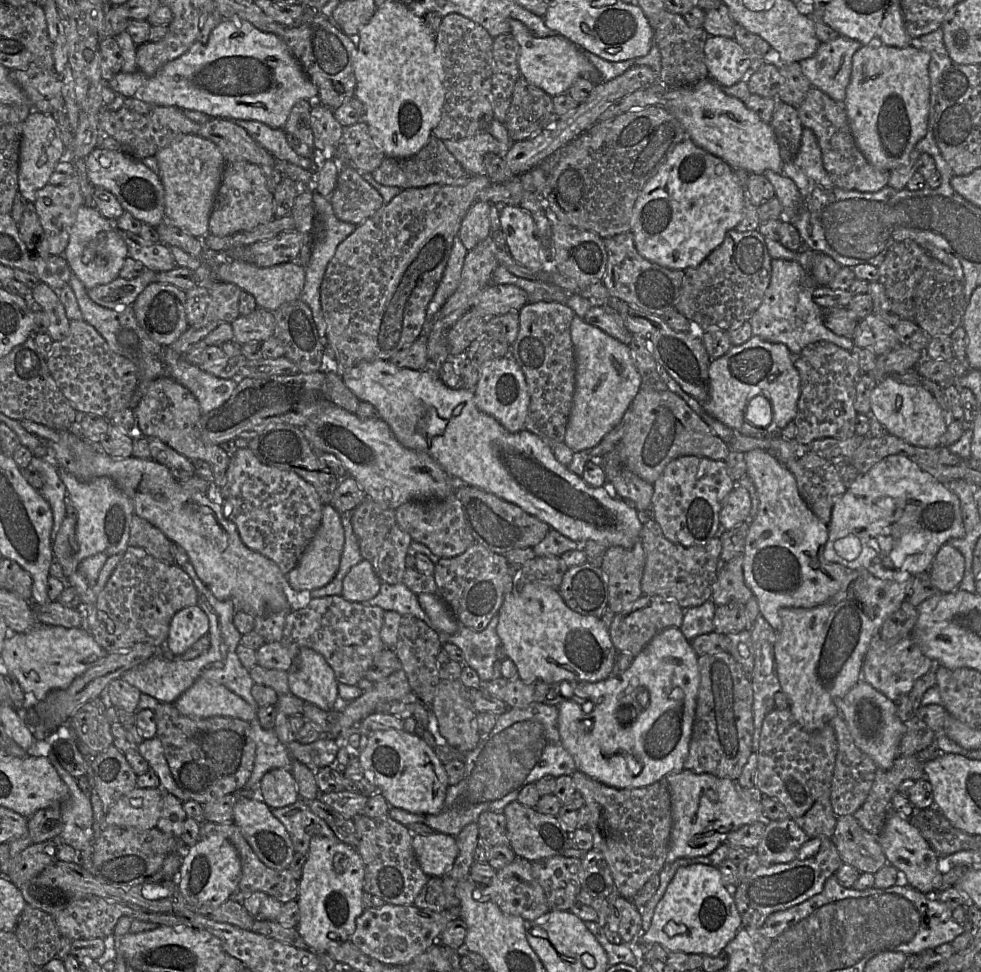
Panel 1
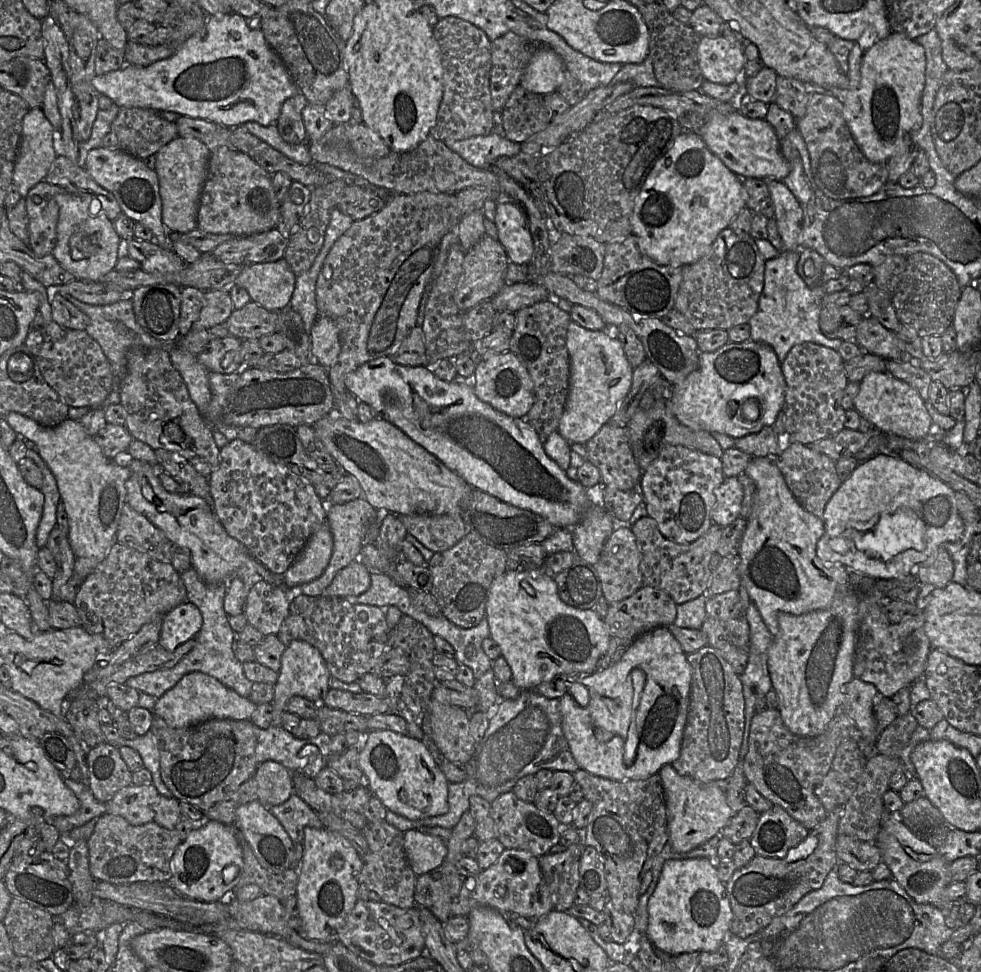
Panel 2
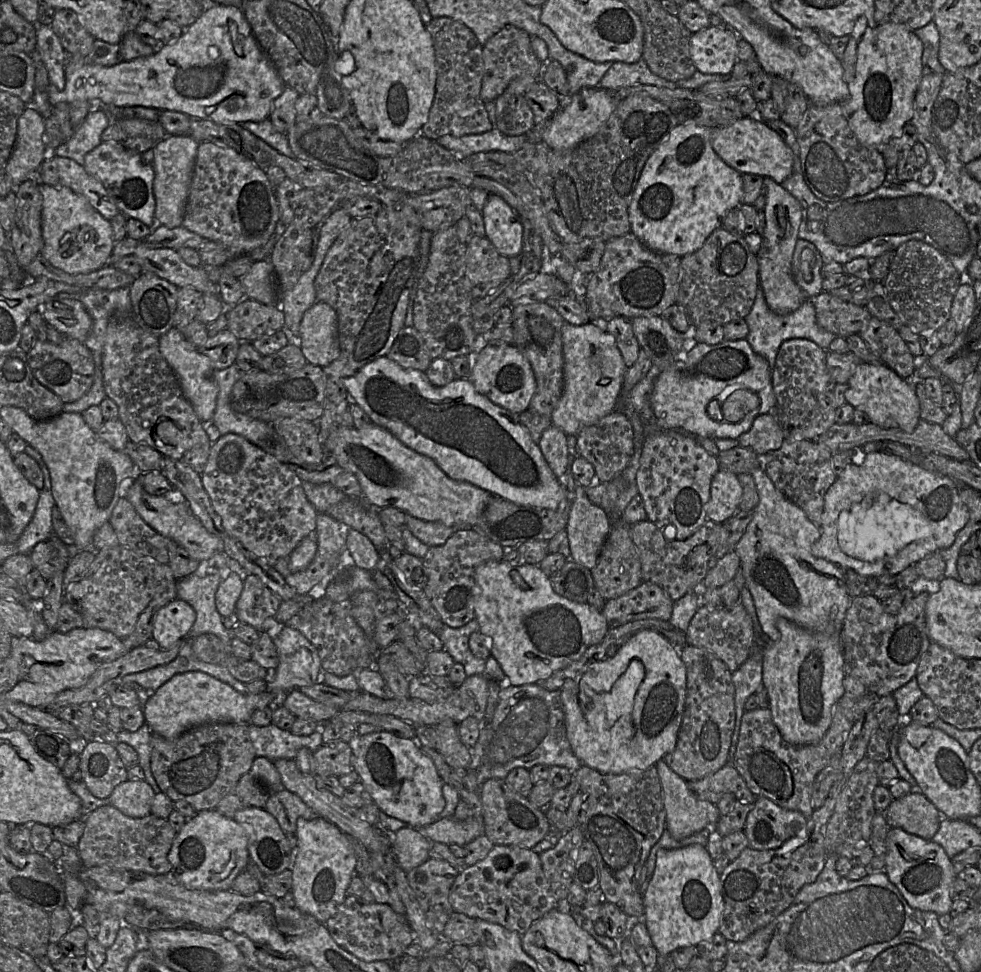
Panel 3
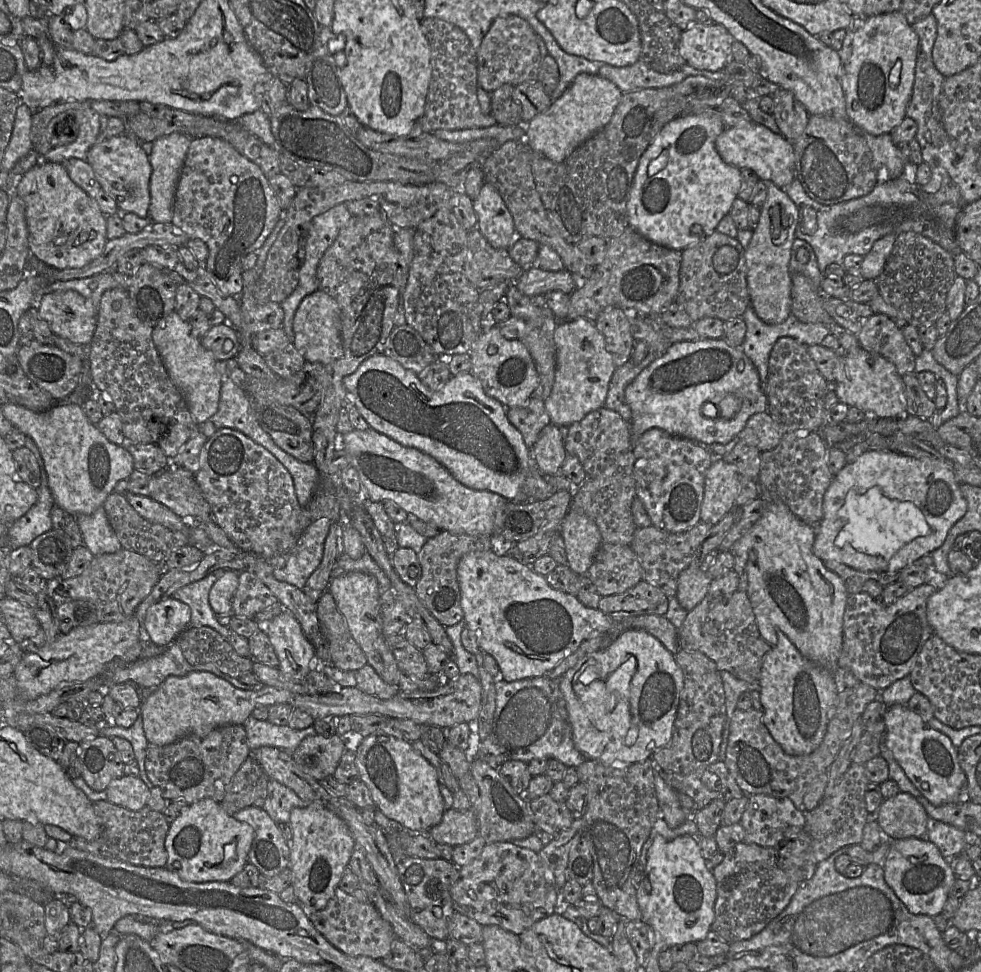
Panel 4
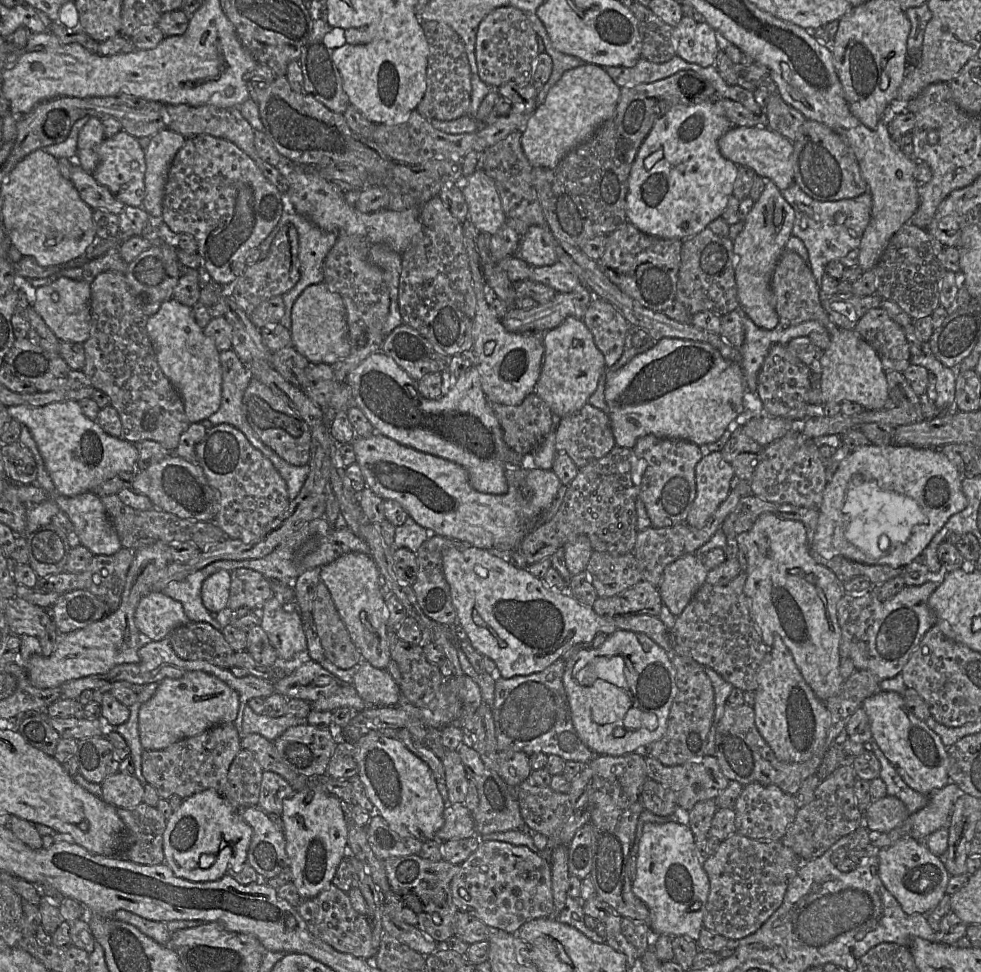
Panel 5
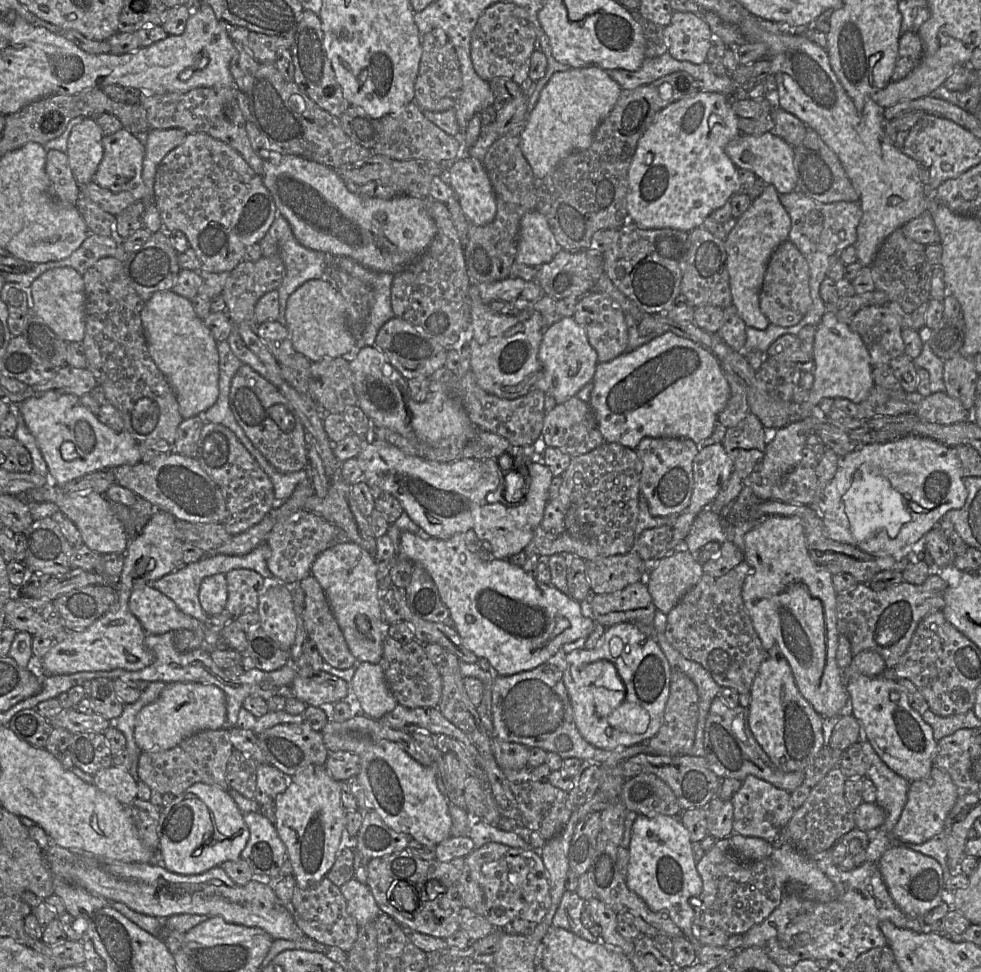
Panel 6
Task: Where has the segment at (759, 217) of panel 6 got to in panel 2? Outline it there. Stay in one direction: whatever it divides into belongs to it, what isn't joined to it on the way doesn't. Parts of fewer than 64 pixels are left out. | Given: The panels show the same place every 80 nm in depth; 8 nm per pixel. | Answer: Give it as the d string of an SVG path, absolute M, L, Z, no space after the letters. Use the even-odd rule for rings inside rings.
M768 179L769 195L774 204L774 217L781 236L783 250L793 251L798 247L798 237L802 228L801 206L783 181Z

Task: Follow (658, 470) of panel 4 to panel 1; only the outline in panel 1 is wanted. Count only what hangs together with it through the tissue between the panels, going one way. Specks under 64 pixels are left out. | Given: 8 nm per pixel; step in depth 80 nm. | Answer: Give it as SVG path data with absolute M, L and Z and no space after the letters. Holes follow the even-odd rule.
M682 456L671 461L661 476L653 484L653 496L650 516L658 523L665 537L673 543L685 547L704 545L719 536L722 528L719 513L725 497L736 486L725 461L712 460L697 456Z

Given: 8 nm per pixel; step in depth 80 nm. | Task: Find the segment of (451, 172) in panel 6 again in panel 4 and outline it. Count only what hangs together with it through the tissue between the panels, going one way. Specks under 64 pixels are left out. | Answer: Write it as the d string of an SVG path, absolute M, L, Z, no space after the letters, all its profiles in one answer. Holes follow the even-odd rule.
M485 182L472 204L477 215L476 229L494 248L508 250L521 238L510 211L493 185Z

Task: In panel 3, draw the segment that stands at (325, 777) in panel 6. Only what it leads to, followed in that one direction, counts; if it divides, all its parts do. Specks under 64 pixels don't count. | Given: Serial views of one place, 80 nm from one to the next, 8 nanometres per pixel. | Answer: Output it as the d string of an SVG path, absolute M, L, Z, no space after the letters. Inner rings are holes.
M323 817L297 820L297 854L291 866L295 907L324 924L334 915L347 895L347 887L356 874L356 858L350 837Z

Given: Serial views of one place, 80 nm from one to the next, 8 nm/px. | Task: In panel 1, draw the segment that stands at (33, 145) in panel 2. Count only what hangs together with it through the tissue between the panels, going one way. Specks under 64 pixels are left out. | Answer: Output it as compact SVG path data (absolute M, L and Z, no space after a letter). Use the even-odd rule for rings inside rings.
M32 111L26 118L19 152L18 192L29 203L34 203L36 193L49 183L57 163L65 158L66 146L61 130L51 114Z

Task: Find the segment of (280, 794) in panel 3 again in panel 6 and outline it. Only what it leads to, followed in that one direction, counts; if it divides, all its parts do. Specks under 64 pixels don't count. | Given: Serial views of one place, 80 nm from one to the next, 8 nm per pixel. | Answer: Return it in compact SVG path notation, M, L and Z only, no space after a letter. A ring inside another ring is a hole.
M269 763L259 764L255 794L259 805L274 805L277 795L289 786L291 777Z

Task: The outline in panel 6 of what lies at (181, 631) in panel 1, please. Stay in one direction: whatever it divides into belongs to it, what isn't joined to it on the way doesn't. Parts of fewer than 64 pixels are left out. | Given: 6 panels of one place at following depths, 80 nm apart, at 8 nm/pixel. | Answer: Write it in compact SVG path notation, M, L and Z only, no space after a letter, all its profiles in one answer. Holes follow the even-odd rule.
M150 584L133 590L129 609L147 634L208 628L203 622L184 614L170 598Z

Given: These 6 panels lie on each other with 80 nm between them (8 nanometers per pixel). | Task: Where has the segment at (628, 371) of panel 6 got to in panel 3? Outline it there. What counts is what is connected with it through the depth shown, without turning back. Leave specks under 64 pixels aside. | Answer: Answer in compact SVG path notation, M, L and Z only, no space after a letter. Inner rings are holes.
M746 339L723 342L716 345L695 343L688 350L683 350L677 360L662 370L654 381L650 403L661 430L675 430L694 437L711 439L738 439L740 435L750 430L754 419L760 414L770 414L776 408L776 398L771 381L771 369L767 361L756 354ZM750 390L758 395L760 405L749 412L740 422L730 423L721 416L721 404L734 391Z

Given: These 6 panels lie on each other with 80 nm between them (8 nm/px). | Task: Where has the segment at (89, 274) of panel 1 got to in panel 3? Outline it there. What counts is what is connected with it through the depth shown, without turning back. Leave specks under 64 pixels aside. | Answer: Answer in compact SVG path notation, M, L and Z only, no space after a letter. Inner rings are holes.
M40 183L39 190L43 197L44 240L40 255L54 267L70 274L87 274L107 266L115 244L110 221L104 218L85 196L67 187Z

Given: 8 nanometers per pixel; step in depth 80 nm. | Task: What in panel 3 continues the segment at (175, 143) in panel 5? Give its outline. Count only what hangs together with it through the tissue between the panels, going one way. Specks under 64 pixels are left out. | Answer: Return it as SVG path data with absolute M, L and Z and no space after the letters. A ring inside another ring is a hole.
M167 135L153 148L155 222L168 228L181 227L193 176L199 142L189 135Z

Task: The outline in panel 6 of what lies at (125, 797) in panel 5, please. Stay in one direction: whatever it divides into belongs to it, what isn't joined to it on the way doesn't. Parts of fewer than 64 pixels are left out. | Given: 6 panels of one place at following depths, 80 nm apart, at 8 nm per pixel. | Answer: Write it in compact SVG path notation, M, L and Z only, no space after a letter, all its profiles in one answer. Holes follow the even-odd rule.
M112 765L94 775L94 784L106 794L129 806L136 798L138 784L129 770Z

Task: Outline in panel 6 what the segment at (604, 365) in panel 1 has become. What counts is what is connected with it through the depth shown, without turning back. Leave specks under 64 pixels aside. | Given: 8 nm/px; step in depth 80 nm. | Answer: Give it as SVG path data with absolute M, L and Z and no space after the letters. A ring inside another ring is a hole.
M564 317L545 329L538 358L543 371L535 387L553 396L557 404L576 396L584 385L591 382L599 363L597 353L590 345L584 328L577 324L573 317Z

